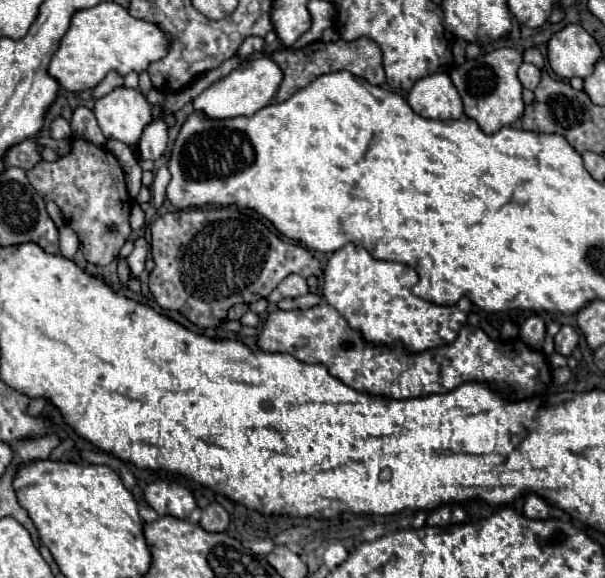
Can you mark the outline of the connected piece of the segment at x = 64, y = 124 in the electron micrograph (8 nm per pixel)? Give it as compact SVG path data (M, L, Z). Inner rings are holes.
M57 118L57 120L51 124L51 138L55 138L55 140L71 138L69 122L67 122L67 120L63 120L63 118Z

